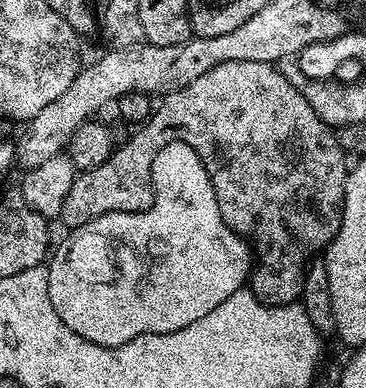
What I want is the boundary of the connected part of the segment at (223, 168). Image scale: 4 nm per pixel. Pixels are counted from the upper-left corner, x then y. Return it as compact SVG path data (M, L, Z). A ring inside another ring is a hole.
M232 61L231 63L219 63L219 67L211 67L207 75L199 75L195 83L187 83L179 91L171 91L164 94L156 102L155 108L148 121L140 126L125 142L118 144L113 154L99 167L78 172L71 183L71 191L67 191L67 199L63 199L63 211L59 218L60 224L65 224L66 230L83 227L83 223L91 223L91 219L99 219L99 215L107 215L115 211L127 211L128 213L141 213L151 208L155 196L155 166L159 151L167 147L167 143L182 141L187 143L199 155L211 183L215 187L215 199L219 203L219 211L223 215L223 223L227 228L235 230L238 235L251 242L251 248L255 254L255 264L252 273L249 274L248 288L265 305L291 305L300 302L303 283L305 282L305 271L307 266L314 260L316 255L324 254L330 243L339 235L341 226L341 212L345 206L345 179L347 176L347 154L339 147L337 134L307 103L305 96L299 92L284 75L284 72L276 64L267 61Z

